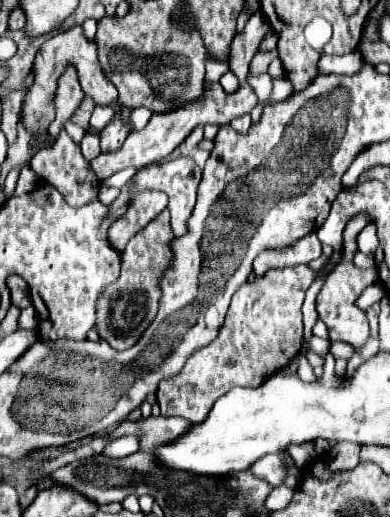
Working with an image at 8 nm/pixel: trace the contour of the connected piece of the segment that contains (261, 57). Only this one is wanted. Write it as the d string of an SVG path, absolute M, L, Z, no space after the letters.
M259 50L259 52L253 56L253 60L251 60L251 74L267 72L271 60L275 60L275 58L279 58L279 52L277 52L277 50L271 50L271 52Z

